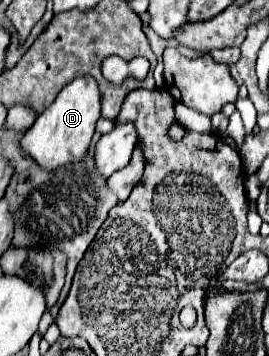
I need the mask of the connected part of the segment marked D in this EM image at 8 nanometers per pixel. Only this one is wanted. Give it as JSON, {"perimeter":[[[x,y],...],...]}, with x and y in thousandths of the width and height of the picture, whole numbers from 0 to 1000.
{"perimeter":[[[297,213],[230,247],[216,275],[134,331],[126,354],[82,388],[82,421],[119,438],[164,478],[208,478],[223,466],[305,449],[327,427],[335,393],[357,371],[372,331],[372,253],[342,213]]]}

